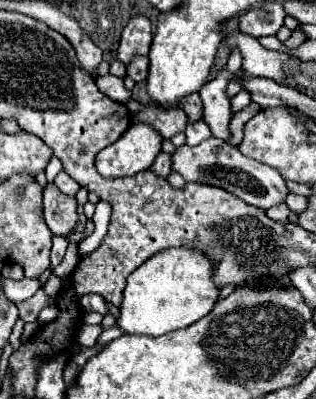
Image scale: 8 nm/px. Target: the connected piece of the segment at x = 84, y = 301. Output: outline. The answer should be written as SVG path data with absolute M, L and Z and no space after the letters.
M87 294L85 298L81 298L81 310L83 312L99 312L99 314L107 314L107 306L105 300L97 294Z

